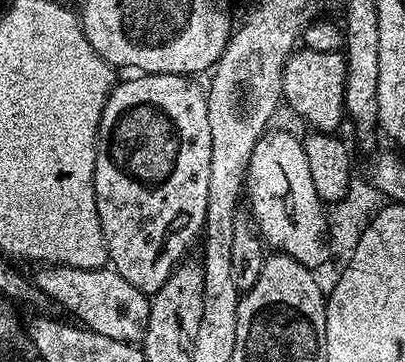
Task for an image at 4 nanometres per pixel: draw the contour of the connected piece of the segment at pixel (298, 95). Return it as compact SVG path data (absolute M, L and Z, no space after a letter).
M300 47L291 53L283 67L283 100L299 116L304 116L316 132L338 133L339 123L345 120L343 99L347 81L347 57L342 51L315 53Z

